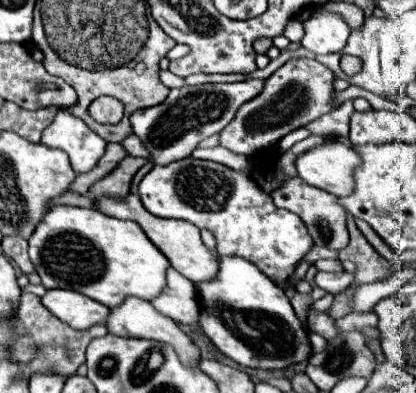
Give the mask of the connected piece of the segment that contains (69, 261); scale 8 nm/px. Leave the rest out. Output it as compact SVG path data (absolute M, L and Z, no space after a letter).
M54 205L28 243L30 259L46 289L80 291L110 309L130 295L152 301L166 285L168 259L148 241L144 231L134 221L100 215L96 209Z

